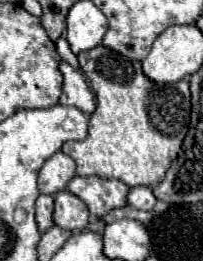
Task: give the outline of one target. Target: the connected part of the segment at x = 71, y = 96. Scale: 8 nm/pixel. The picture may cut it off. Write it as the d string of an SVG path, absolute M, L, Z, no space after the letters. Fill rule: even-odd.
M61 62L61 72L65 76L63 80L63 94L59 98L61 106L75 106L79 108L83 114L91 114L95 110L95 94L93 90L87 86L85 76L71 68L67 62Z

